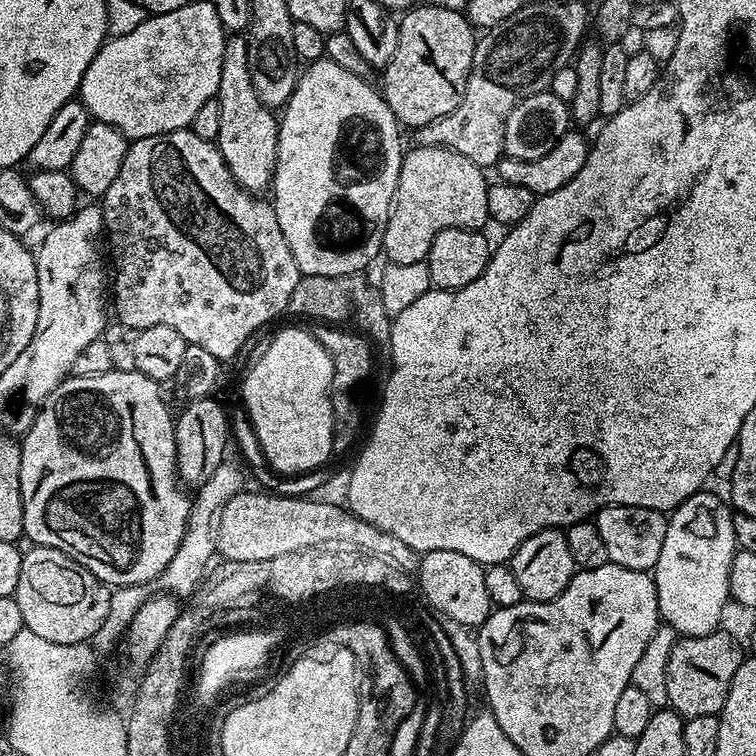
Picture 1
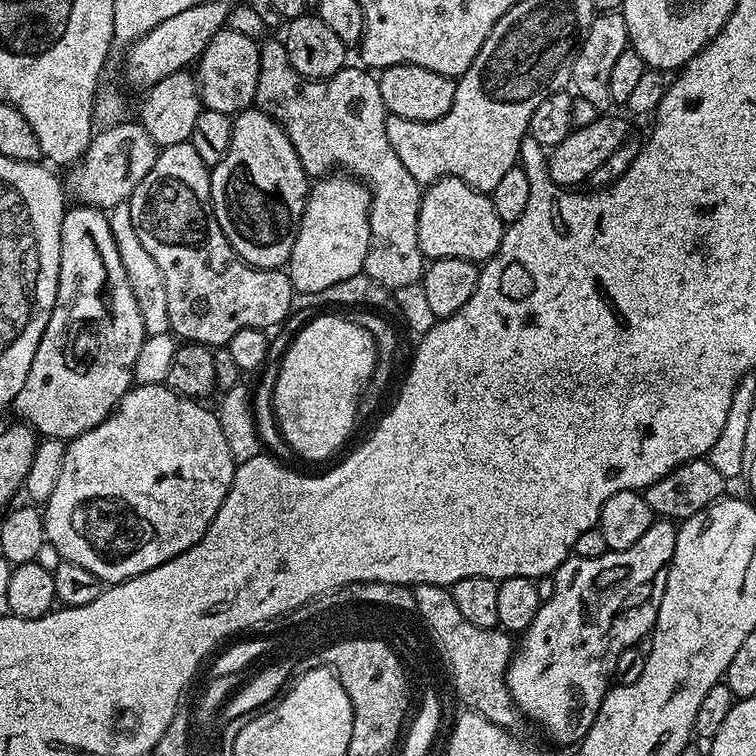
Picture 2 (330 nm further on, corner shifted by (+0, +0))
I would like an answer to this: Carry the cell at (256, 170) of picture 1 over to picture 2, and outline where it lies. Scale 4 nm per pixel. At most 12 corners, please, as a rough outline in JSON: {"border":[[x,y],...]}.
{"border":[[235,113],[212,209],[256,268],[283,269],[310,178],[283,126]]}

